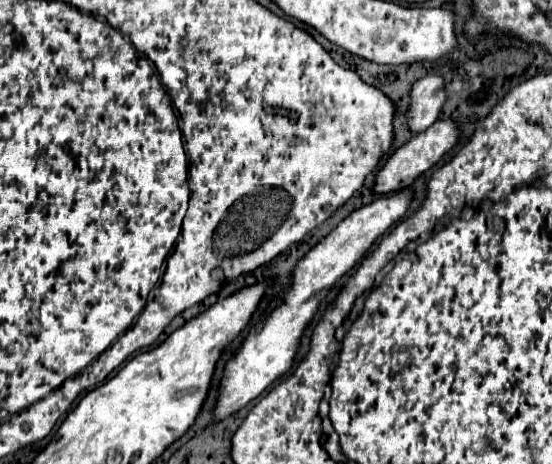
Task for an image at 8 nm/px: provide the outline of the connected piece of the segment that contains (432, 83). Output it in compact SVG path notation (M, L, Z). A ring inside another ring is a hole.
M425 75L411 87L411 103L405 113L405 121L411 133L421 133L429 125L433 125L439 117L441 105L445 101L443 77L441 75Z

